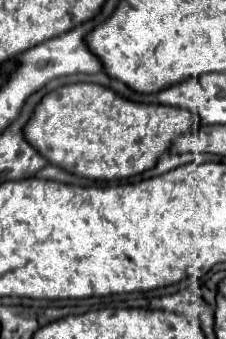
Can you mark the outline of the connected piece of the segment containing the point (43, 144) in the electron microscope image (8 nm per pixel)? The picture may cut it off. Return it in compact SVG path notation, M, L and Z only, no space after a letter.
M72 83L48 93L40 101L32 119L24 127L24 135L28 143L34 149L38 149L42 157L46 157L50 163L86 179L112 181L112 179L128 179L152 169L158 163L158 159L164 153L168 153L176 137L198 127L200 121L196 121L196 117L192 117L192 113L184 109L176 109L168 105L164 107L164 105L134 103L120 97L110 87L102 87L96 83Z

